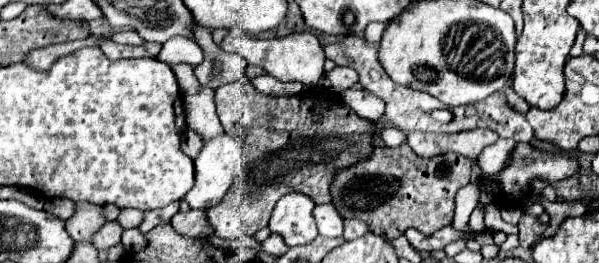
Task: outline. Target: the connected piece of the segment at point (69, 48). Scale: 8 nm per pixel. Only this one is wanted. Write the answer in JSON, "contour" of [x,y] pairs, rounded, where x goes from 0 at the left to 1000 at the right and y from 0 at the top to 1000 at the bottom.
{"contour":[[[149,137],[149,144],[129,152],[129,160],[105,160],[105,167],[92,167],[82,183],[62,183],[62,198],[52,198],[48,213],[42,213],[38,243],[48,243],[48,259],[55,259],[55,266],[82,266],[88,251],[88,236],[98,228],[102,213],[119,205],[142,175],[159,175],[162,160],[165,160],[165,137]]]}

